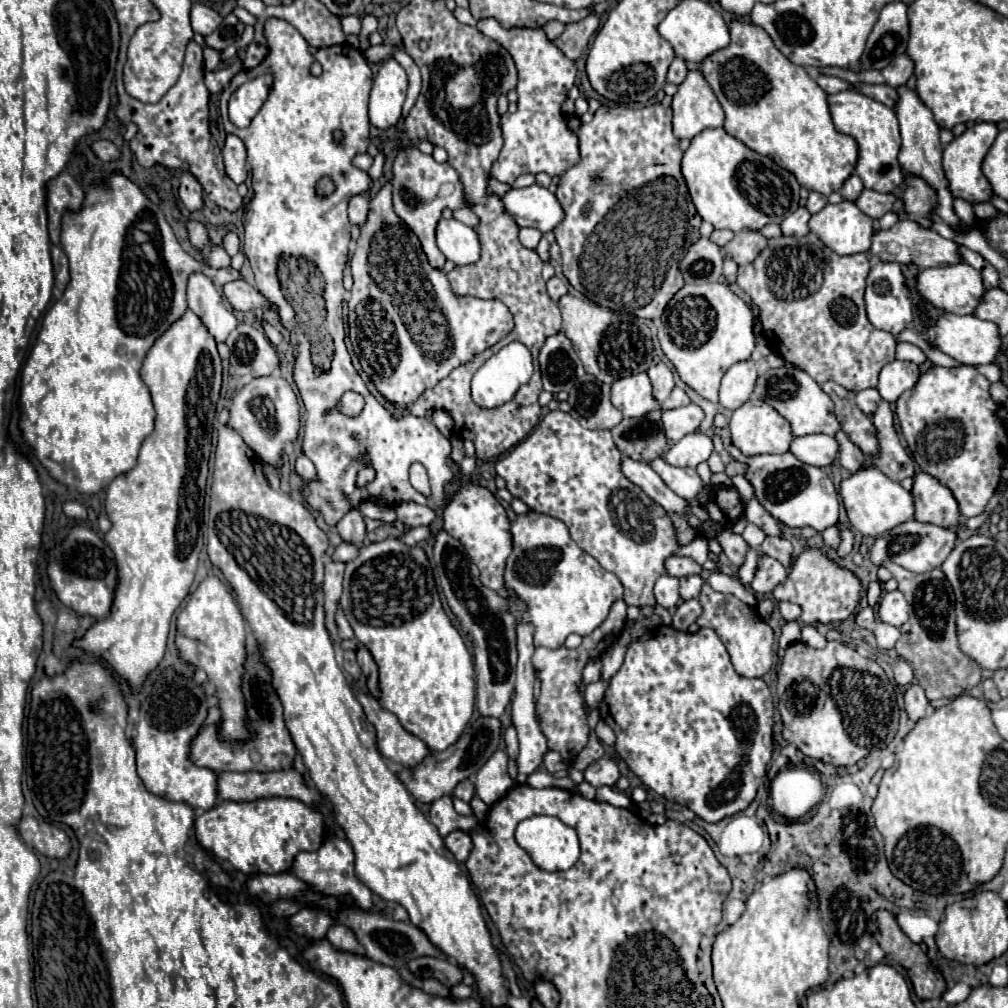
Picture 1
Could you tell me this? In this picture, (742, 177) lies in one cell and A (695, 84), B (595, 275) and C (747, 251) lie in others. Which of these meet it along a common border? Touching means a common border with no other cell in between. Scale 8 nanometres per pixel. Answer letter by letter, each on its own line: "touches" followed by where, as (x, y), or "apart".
A: touches (706, 128)
B: touches (683, 175)
C: touches (747, 228)

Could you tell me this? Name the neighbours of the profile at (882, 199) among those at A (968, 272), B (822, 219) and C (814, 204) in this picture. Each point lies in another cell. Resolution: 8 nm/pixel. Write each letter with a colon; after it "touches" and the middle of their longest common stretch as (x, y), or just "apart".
A: apart
B: touches (863, 211)
C: apart

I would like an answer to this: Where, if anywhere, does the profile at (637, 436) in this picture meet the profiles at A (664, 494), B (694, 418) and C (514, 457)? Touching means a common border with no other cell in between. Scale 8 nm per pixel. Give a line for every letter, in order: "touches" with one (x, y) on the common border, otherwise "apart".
A: touches (635, 459)
B: touches (663, 429)
C: touches (615, 444)

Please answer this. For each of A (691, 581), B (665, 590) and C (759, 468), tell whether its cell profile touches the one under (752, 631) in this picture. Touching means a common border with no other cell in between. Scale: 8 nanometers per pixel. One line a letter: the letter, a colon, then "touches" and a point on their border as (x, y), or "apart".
A: touches (701, 589)
B: apart
C: apart

